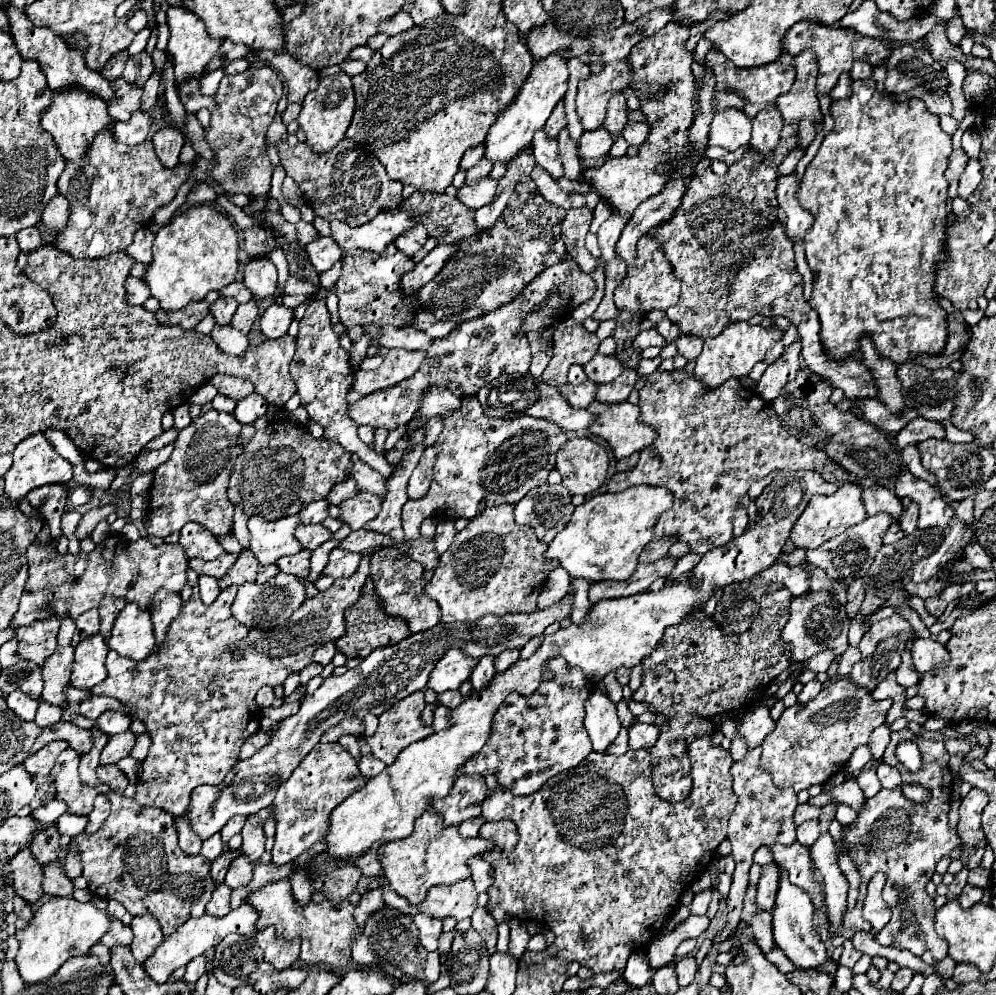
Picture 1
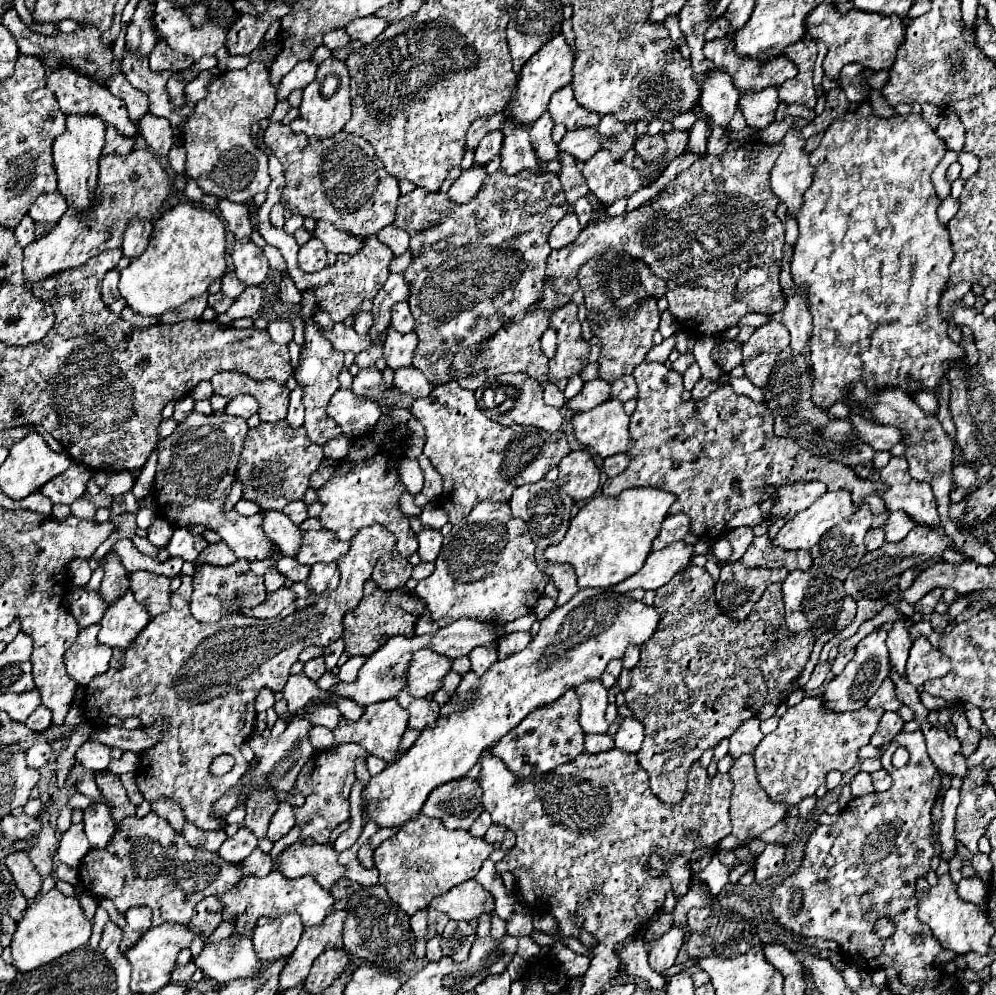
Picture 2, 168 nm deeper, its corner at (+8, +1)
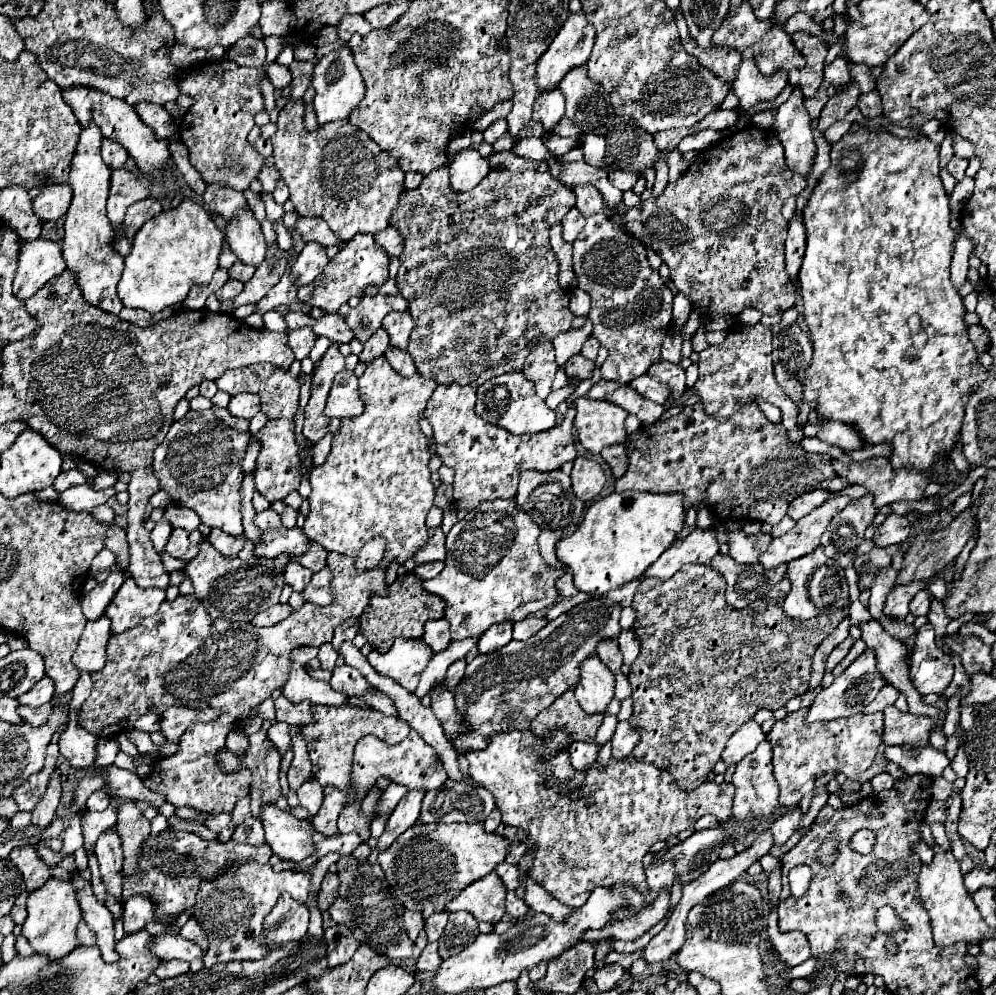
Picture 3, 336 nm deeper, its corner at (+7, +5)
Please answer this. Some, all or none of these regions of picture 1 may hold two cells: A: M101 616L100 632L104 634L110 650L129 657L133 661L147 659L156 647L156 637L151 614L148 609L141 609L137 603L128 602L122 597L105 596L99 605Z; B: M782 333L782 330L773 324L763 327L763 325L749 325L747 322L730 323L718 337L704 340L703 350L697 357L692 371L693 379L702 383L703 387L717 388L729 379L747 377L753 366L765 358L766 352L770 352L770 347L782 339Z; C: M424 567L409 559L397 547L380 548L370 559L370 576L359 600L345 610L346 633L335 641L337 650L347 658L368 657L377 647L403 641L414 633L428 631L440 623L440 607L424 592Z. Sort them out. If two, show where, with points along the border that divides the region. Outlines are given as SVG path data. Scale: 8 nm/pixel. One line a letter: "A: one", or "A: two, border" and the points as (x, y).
A: two, border (127, 601), (114, 618), (109, 636), (106, 638)
B: one
C: two, border (369, 576), (375, 594), (384, 610), (388, 614), (401, 616), (406, 621), (411, 633)

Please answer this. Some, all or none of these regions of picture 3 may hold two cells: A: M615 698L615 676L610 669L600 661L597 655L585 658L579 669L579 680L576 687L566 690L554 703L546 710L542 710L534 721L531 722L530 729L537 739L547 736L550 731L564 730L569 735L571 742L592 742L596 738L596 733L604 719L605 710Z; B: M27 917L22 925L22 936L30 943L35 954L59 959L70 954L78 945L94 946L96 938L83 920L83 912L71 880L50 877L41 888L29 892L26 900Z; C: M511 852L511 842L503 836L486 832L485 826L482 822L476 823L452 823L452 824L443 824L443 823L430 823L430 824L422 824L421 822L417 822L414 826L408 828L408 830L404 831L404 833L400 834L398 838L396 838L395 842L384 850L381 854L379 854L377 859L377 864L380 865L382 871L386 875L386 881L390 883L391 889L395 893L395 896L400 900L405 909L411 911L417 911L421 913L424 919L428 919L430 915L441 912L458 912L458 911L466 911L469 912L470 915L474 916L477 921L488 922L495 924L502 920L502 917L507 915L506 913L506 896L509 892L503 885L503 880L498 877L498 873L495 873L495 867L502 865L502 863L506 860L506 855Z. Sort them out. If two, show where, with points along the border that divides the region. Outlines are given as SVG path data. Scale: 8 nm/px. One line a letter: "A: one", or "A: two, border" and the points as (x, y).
A: two, border (574, 688), (574, 697), (577, 703), (587, 713), (604, 713)
B: two, border (82, 918), (77, 923), (75, 929), (79, 944)
C: two, border (494, 872), (492, 871), (470, 883), (444, 907), (446, 911)

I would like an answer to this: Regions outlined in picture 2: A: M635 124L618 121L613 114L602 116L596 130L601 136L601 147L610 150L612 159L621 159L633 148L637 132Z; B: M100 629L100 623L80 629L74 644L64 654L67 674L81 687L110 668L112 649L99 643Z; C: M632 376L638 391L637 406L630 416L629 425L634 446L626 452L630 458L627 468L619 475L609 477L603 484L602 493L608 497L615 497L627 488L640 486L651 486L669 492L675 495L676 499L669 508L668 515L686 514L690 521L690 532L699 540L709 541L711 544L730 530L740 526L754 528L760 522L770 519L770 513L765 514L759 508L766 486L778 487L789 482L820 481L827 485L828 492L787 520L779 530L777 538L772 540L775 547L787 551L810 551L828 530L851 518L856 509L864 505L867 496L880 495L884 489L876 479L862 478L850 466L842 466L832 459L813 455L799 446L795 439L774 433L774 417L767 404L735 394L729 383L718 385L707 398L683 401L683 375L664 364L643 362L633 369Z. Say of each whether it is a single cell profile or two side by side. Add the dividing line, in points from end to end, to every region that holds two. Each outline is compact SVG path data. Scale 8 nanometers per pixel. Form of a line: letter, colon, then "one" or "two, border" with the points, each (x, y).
A: one
B: one
C: two, border (828, 491), (845, 489), (851, 495), (851, 501), (856, 508)

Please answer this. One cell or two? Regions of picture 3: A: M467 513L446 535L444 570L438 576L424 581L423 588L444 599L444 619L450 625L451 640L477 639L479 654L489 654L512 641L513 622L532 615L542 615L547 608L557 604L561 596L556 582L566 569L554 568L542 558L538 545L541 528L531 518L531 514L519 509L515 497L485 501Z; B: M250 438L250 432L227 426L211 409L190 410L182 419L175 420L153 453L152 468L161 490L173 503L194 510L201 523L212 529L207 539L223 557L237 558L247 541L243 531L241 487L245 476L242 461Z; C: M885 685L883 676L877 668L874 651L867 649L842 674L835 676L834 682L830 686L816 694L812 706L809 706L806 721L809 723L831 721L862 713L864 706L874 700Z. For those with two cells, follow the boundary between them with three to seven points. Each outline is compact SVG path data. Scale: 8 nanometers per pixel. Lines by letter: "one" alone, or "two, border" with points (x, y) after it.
A: two, border (513, 621), (509, 619), (492, 624), (478, 639)
B: two, border (212, 529), (219, 528), (234, 536), (243, 533)
C: one

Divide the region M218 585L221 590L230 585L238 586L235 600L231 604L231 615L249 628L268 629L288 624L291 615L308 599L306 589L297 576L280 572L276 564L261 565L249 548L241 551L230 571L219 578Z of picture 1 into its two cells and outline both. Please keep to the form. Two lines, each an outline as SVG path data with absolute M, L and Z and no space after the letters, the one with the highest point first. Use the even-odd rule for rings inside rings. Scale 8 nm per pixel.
M244 548L230 571L223 578L219 578L218 585L223 590L230 587L230 585L241 586L244 583L263 584L268 582L274 575L277 575L277 573L280 573L280 570L276 564L263 566L257 561L252 551L249 551L249 548Z
M283 572L263 584L244 583L238 586L235 600L231 604L231 615L249 628L268 629L288 624L291 615L308 599L305 590L297 576Z

